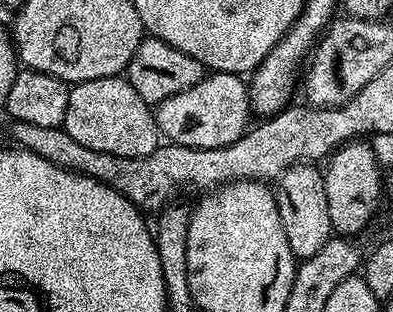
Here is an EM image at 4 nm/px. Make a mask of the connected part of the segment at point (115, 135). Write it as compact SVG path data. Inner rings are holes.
M122 75L86 80L74 85L69 91L69 106L65 110L61 127L70 136L77 138L81 146L89 146L89 150L105 154L117 154L121 158L141 158L145 154L153 154L153 150L161 143L161 133L152 105L143 101L141 94L137 94L137 90L133 90L131 83Z

